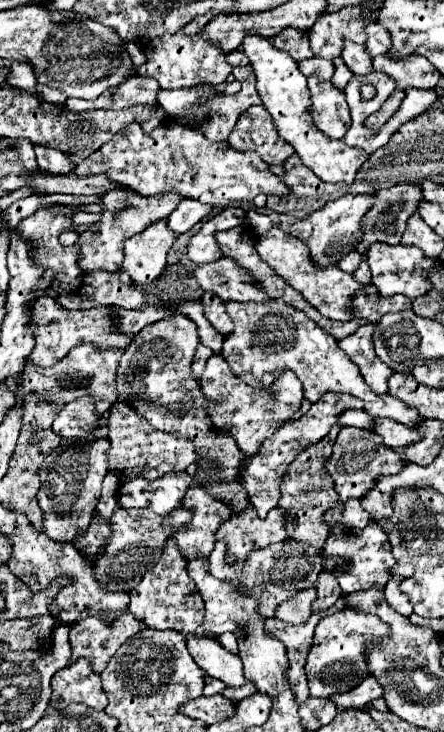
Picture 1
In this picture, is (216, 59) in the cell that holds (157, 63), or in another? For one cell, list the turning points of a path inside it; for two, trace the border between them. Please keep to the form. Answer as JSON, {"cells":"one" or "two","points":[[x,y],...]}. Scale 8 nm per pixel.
{"cells":"one","points":[[165,62],[201,50]]}

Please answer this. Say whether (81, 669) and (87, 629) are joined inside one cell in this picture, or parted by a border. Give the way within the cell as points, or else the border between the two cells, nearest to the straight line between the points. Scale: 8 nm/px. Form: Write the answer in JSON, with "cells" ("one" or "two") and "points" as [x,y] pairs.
{"cells":"two","points":[[71,663],[76,662],[76,660],[79,660],[80,658],[88,658],[88,660],[91,660],[93,669],[95,669],[96,672],[101,673]]}

